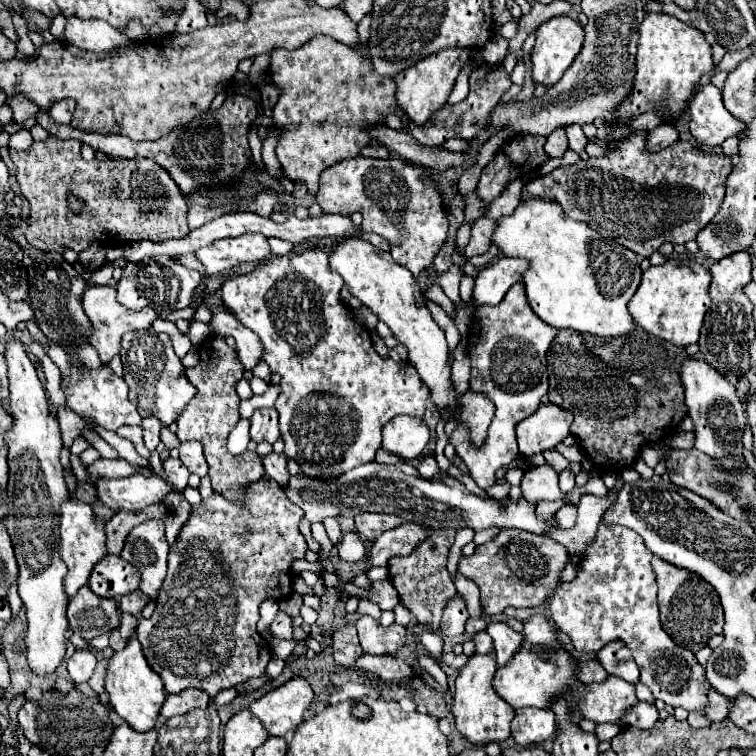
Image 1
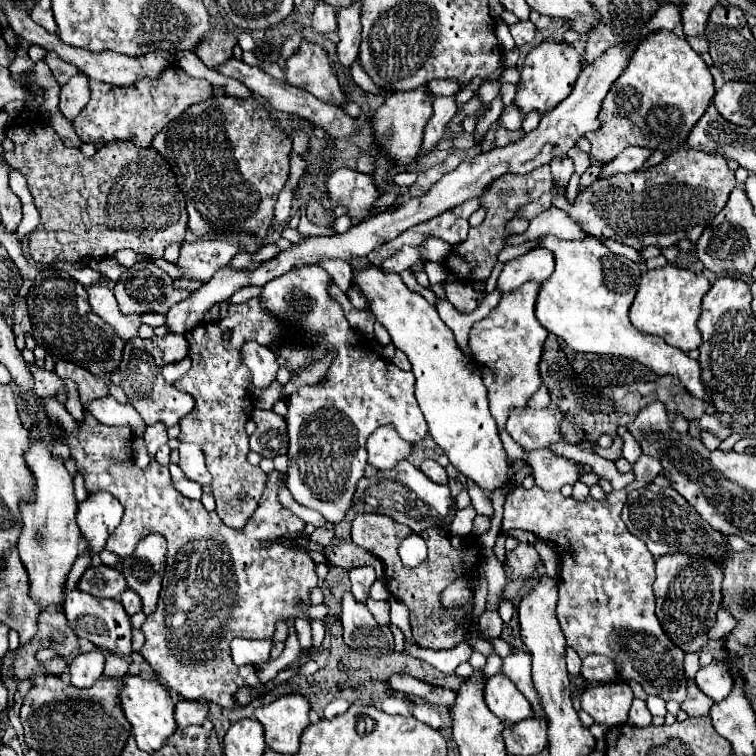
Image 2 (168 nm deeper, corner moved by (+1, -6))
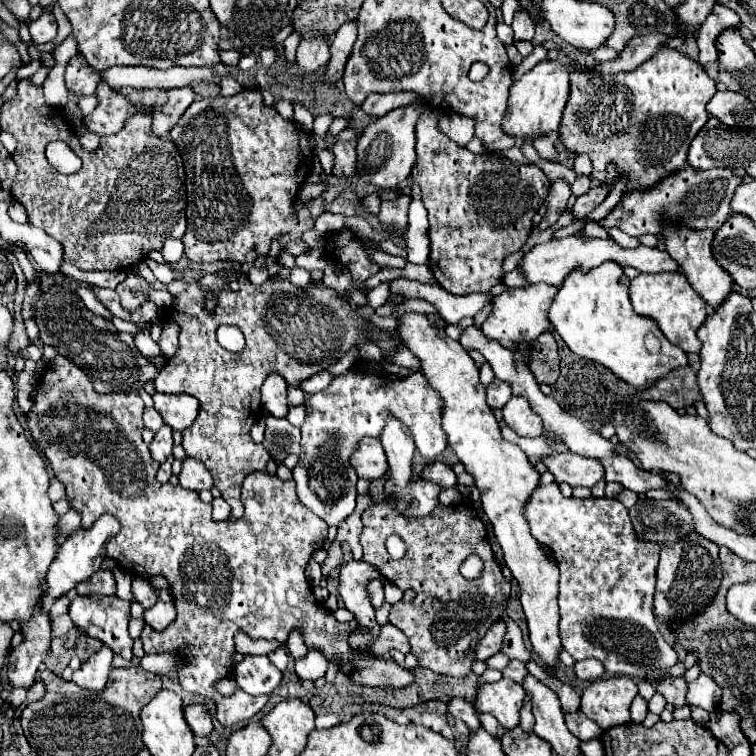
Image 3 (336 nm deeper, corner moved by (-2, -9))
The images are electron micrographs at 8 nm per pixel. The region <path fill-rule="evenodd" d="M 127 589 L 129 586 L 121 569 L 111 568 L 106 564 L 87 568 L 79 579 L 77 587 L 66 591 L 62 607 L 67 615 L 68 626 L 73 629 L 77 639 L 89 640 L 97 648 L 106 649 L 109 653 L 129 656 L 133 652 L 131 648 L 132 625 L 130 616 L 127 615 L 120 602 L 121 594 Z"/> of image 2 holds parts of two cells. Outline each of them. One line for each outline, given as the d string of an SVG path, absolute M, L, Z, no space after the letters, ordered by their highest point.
M101 564L87 568L79 579L77 588L95 598L120 601L121 594L129 589L129 586L121 569Z
M77 587L66 591L63 610L67 615L68 626L73 629L77 639L83 638L92 642L97 648L106 649L109 653L115 653L124 657L129 656L131 648L132 625L130 616L127 615L120 601L95 598L91 594L81 592Z

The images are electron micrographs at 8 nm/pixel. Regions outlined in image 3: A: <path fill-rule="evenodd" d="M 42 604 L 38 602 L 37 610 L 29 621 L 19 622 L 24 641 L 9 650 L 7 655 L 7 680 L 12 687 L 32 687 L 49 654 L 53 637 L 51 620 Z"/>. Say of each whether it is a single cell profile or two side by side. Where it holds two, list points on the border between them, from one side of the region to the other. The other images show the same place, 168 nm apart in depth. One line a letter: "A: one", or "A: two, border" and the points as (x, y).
A: one

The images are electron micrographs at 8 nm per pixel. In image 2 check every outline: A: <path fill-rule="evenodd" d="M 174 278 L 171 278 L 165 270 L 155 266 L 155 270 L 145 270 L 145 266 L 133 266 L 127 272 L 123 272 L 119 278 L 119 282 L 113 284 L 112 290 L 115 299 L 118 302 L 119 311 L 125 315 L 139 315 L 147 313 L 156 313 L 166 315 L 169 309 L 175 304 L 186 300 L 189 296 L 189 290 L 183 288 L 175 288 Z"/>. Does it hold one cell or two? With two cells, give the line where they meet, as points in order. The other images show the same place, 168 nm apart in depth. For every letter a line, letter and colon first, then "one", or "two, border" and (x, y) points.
A: one

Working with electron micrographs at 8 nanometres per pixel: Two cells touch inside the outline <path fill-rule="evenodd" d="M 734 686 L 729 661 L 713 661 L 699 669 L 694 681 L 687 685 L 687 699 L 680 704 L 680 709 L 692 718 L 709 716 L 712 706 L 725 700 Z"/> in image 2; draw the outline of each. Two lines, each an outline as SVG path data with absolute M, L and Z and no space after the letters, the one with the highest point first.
M713 661L709 666L698 670L693 681L701 692L716 703L725 700L734 689L734 675L731 674L729 661Z
M694 682L687 685L687 689L687 699L680 704L680 709L692 718L709 716L711 708L716 702L712 698L708 698L707 694L701 692Z

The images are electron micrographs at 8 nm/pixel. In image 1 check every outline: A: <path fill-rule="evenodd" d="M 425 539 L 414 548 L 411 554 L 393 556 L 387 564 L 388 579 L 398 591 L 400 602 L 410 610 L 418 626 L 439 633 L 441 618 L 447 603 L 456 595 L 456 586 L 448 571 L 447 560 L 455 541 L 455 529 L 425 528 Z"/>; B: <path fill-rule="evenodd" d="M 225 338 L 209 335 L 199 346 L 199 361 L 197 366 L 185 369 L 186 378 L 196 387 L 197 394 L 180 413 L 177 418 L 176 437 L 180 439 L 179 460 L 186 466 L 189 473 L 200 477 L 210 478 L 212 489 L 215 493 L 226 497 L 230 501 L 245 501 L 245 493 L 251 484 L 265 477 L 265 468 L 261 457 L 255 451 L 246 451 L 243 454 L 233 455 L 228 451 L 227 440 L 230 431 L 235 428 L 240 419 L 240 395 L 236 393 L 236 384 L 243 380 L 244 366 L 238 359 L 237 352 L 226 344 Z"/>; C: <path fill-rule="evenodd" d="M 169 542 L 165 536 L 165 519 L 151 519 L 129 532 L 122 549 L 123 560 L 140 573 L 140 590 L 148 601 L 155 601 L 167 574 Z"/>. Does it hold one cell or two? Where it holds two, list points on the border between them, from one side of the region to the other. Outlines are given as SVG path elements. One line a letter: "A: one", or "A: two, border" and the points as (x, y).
A: one
B: two, border (181, 441), (196, 440), (201, 444), (208, 467), (207, 476)
C: one

